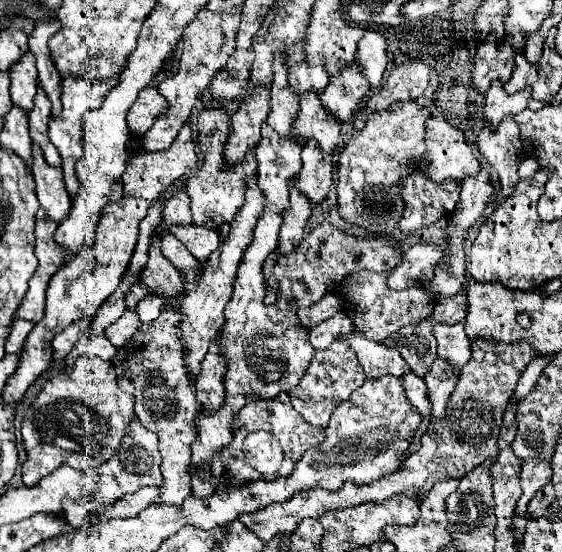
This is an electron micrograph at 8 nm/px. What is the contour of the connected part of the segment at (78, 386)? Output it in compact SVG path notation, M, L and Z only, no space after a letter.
M80 356L76 358L72 370L60 368L60 372L44 384L22 420L22 438L26 448L26 462L22 464L24 484L36 486L44 476L52 474L62 464L78 470L102 464L120 446L132 416L134 400L118 387L112 362Z

